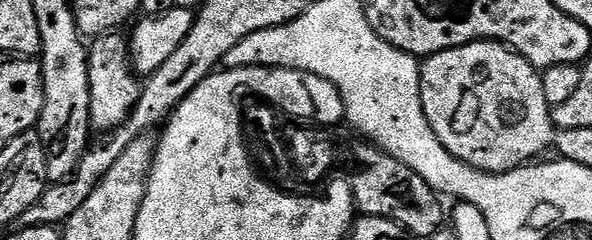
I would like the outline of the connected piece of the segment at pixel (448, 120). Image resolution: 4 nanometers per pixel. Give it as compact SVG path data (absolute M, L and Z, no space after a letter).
M478 41L468 43L462 47L456 47L455 49L440 51L437 55L428 56L428 58L421 63L421 100L423 101L423 113L427 117L431 129L435 129L435 137L439 137L439 141L443 141L445 148L449 150L455 158L464 163L470 163L472 167L476 167L479 171L492 171L494 173L513 171L517 167L526 166L530 161L544 156L541 154L553 143L555 128L549 102L547 101L547 97L543 97L541 71L538 70L538 68L532 67L524 57L506 47L503 43L496 41Z

